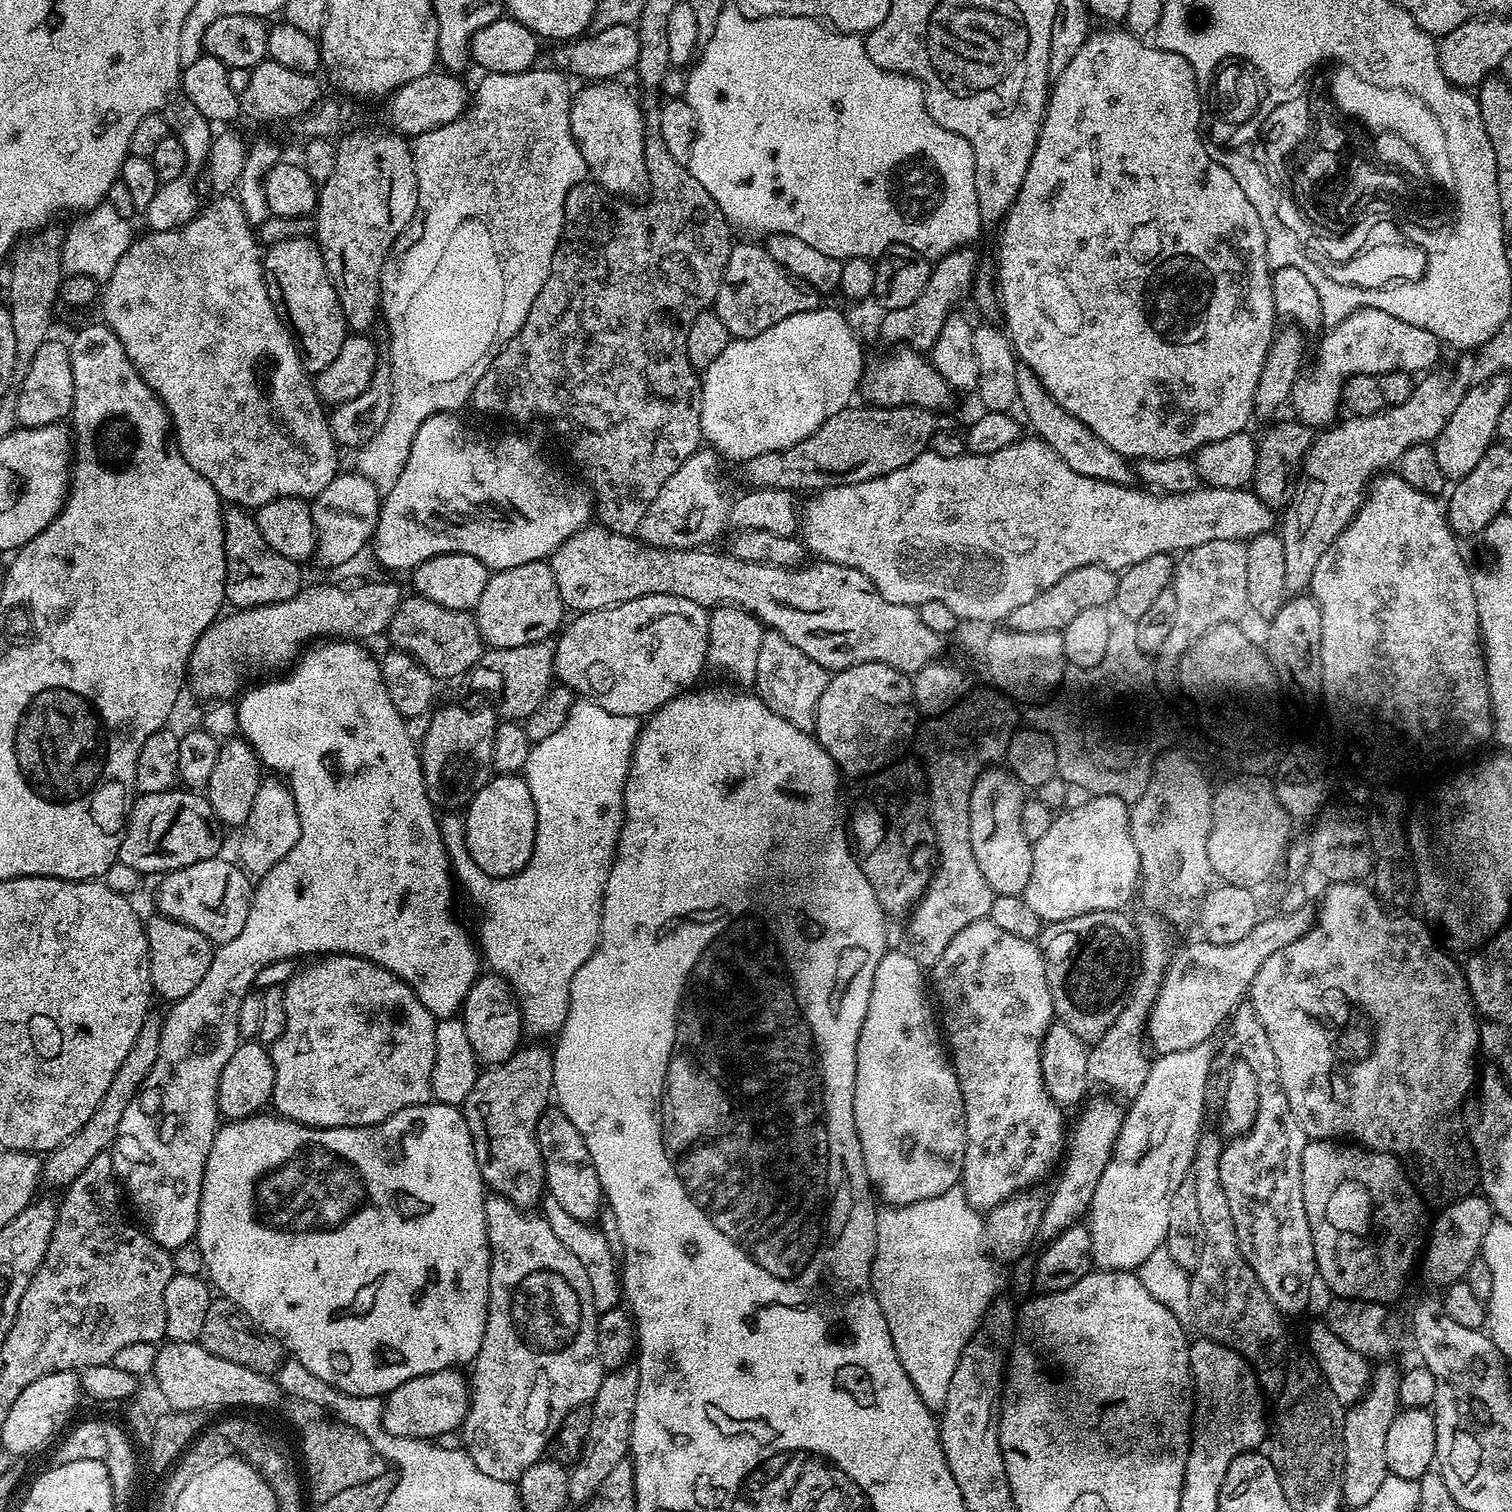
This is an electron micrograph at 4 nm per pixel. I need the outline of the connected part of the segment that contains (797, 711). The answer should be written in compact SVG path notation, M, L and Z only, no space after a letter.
M765 631L762 646L758 646L754 692L770 711L786 718L786 722L794 726L805 730L815 729L818 698L822 698L822 690L826 690L829 679L829 669L818 666L818 662L802 654L798 646L790 646L780 632Z

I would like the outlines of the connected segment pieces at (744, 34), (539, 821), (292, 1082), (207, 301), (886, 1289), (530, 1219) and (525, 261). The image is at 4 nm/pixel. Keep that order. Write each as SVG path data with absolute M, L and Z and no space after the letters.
M727 6L719 15L718 24L714 27L713 34L703 43L702 51L699 53L695 63L691 65L690 71L684 81L682 96L683 99L687 100L690 110L694 110L696 137L694 138L694 150L690 154L687 165L694 174L694 178L698 178L698 182L702 182L702 186L706 186L706 191L710 194L710 198L714 198L714 202L722 210L722 214L733 229L740 231L741 228L742 231L753 232L754 235L761 236L761 238L777 234L794 234L794 238L802 238L802 242L807 242L810 246L814 246L814 250L818 250L821 254L830 254L830 258L841 262L853 260L854 258L863 258L864 260L879 258L891 244L905 244L914 250L918 250L926 257L939 258L956 248L971 245L973 243L972 239L979 234L980 228L982 229L982 221L978 214L978 194L974 194L974 154L970 150L970 142L966 142L966 138L938 126L938 122L934 122L934 118L930 118L930 114L924 105L923 84L919 84L912 76L903 76L900 72L887 72L878 66L874 66L874 62L870 62L870 58L864 49L864 40L859 35L837 32L831 27L825 26L821 21L811 20L805 16L758 16L753 18L744 15L735 6Z
M577 699L572 705L570 714L562 726L550 738L542 738L542 742L533 744L530 754L526 758L526 766L522 773L524 781L530 786L530 798L534 798L534 810L536 811L536 833L534 834L534 850L530 854L530 862L520 872L512 876L501 876L499 878L486 874L474 866L474 862L467 858L455 861L454 876L457 881L464 883L466 891L472 895L474 903L480 907L484 917L480 920L480 940L478 936L478 948L482 953L493 973L506 981L512 987L512 992L520 1004L520 1018L522 1021L522 1032L528 1038L551 1037L559 1033L563 1024L568 1007L570 1006L570 982L574 974L594 954L597 944L600 942L600 899L604 896L604 883L612 869L612 859L616 856L616 843L620 837L620 828L624 825L624 783L628 777L628 768L632 765L632 751L636 745L636 737L639 736L642 724L637 717L623 716L622 714L610 714L610 710L602 710L592 700Z
M328 954L323 958L313 959L311 962L299 969L296 975L288 979L288 983L283 985L284 989L284 1005L286 1006L286 1030L282 1030L282 1038L278 1038L270 1046L270 1055L272 1065L274 1066L274 1090L272 1091L272 1099L270 1101L275 1115L284 1116L288 1120L293 1120L299 1124L305 1124L311 1128L353 1128L354 1126L370 1126L371 1124L381 1124L386 1118L390 1118L394 1114L398 1114L398 1110L406 1110L415 1104L426 1104L432 1100L432 1071L434 1070L434 1030L436 1029L437 1017L430 1014L430 1010L426 1010L426 1006L422 1006L422 1002L418 1002L418 998L414 994L414 990L410 990L410 986L406 986L406 982L402 982L390 970L386 970L382 966L378 966L374 962L364 960L361 956L345 956L343 954Z
M224 194L216 199L218 200L214 201L209 208L207 205L190 223L178 230L149 231L148 236L142 237L141 240L140 237L133 239L126 254L118 258L118 266L114 266L114 274L110 274L107 280L103 281L102 320L110 330L114 330L114 334L118 334L122 346L126 346L128 357L134 362L141 378L164 404L168 416L172 419L172 430L182 458L186 458L186 462L190 462L190 466L194 466L194 470L198 470L198 474L202 474L202 478L206 478L206 482L214 486L221 501L232 506L255 510L266 502L274 502L278 498L291 496L314 498L319 492L326 490L326 486L330 486L330 482L338 474L338 467L336 468L338 445L328 425L326 408L316 393L313 377L302 366L296 341L288 331L288 325L277 314L274 302L268 293L264 281L262 245L253 225L248 223L246 214L235 195Z
M963 1187L913 1204L884 1206L876 1214L876 1249L872 1263L872 1293L886 1318L898 1362L927 1408L943 1409L954 1366L966 1342L980 1328L988 1308L997 1299L996 1276L1006 1272L984 1245L984 1216L966 1198Z
M495 1194L484 1197L484 1213L486 1214L486 1234L488 1235L488 1247L490 1259L488 1269L490 1270L490 1286L488 1287L488 1317L486 1318L486 1330L482 1334L482 1346L478 1350L470 1371L470 1403L468 1413L462 1425L464 1438L463 1451L482 1470L482 1474L490 1474L490 1478L499 1480L510 1480L516 1482L524 1471L539 1460L549 1451L552 1435L558 1430L560 1423L570 1414L572 1408L583 1408L591 1405L592 1400L602 1385L606 1370L598 1358L598 1334L596 1333L596 1307L590 1298L590 1281L586 1278L586 1270L582 1270L582 1262L554 1238L554 1230L550 1230L550 1222L543 1214L535 1211L525 1210L511 1204L506 1198Z
M529 70L518 74L498 74L489 72L481 75L480 85L474 88L474 95L463 114L446 126L438 126L438 130L430 130L426 134L415 137L411 141L412 161L416 171L416 193L418 206L416 217L408 229L394 242L390 254L384 263L380 279L380 307L382 316L388 319L388 332L394 339L400 340L404 347L403 359L417 373L423 374L429 380L448 380L463 372L488 345L488 340L494 336L496 324L500 322L504 310L504 322L512 318L512 330L520 328L526 322L526 314L530 314L530 306L534 306L534 298L538 298L538 290L546 282L550 274L552 256L564 233L564 199L568 191L576 184L585 183L588 167L578 150L570 130L570 91L569 77L560 72L536 72Z

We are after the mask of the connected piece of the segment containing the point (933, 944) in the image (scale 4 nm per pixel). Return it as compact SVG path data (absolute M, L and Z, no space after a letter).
M950 754L934 756L931 769L930 760L922 760L930 789L930 811L938 853L932 881L907 917L908 928L906 924L907 947L922 966L936 964L946 946L950 946L954 934L966 930L970 922L988 919L990 914L994 894L974 859L974 846L970 846L970 794L983 766L982 758L962 758L962 762L958 762L958 758Z

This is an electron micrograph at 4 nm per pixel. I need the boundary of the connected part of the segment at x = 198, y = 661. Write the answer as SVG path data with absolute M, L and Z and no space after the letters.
M380 580L377 584L356 584L348 589L339 588L336 584L312 584L309 588L308 585L301 587L300 592L286 602L229 611L229 616L221 615L198 638L188 659L187 687L190 692L192 688L193 694L201 696L205 702L231 701L241 691L240 675L244 672L244 663L257 664L260 668L283 669L299 657L305 646L321 638L368 642L371 636L379 632L380 635L387 633L394 610L398 610L401 599L399 586L388 580Z

